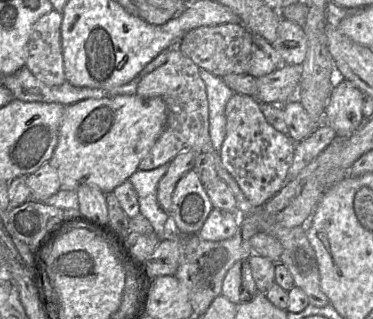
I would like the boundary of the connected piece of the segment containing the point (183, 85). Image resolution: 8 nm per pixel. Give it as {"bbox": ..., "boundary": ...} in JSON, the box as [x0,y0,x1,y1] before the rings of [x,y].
{"bbox":[136,47,262,217],"boundary":[[[177,47],[169,49],[167,61],[160,67],[145,75],[138,84],[136,95],[143,99],[161,98],[167,109],[165,127],[148,155],[139,163],[138,169],[149,171],[170,163],[178,154],[190,150],[212,155],[218,177],[231,190],[240,217],[256,214],[262,208],[255,208],[245,197],[235,179],[222,164],[220,153],[215,150],[209,134],[209,110],[206,86],[199,67]]]}

